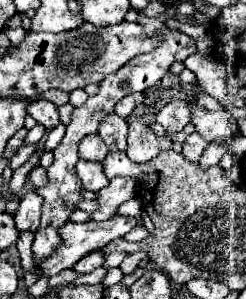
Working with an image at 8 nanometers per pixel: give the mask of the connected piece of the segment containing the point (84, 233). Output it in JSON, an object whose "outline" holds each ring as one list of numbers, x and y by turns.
{"outline":[[114,215,112,219,100,221,100,223,98,223,98,221,86,221,86,223,72,223,72,221,68,221,68,223,64,223,64,225,60,227,60,231,58,231,62,243,54,249,52,255,48,255,44,261,36,263,36,267,38,267,38,271,42,273,42,277,48,279,48,277,56,275,56,273,60,273,60,271,64,271,64,269,70,269,70,267,72,267,76,261,80,261,84,255,88,255,88,253,92,253,92,251,102,251,104,245,108,245,110,241,114,241,114,239,118,239,118,237,124,237,132,227,136,227,136,219,124,217,124,215]]}

